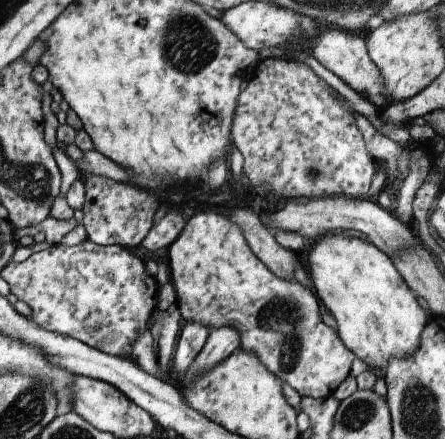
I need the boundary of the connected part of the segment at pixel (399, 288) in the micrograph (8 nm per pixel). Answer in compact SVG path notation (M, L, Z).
M342 232L322 235L310 249L310 268L307 270L311 286L317 290L318 298L331 312L337 322L337 333L342 342L372 370L382 372L394 357L413 355L421 344L421 334L427 325L428 316L398 274L392 258L370 240L342 235Z

